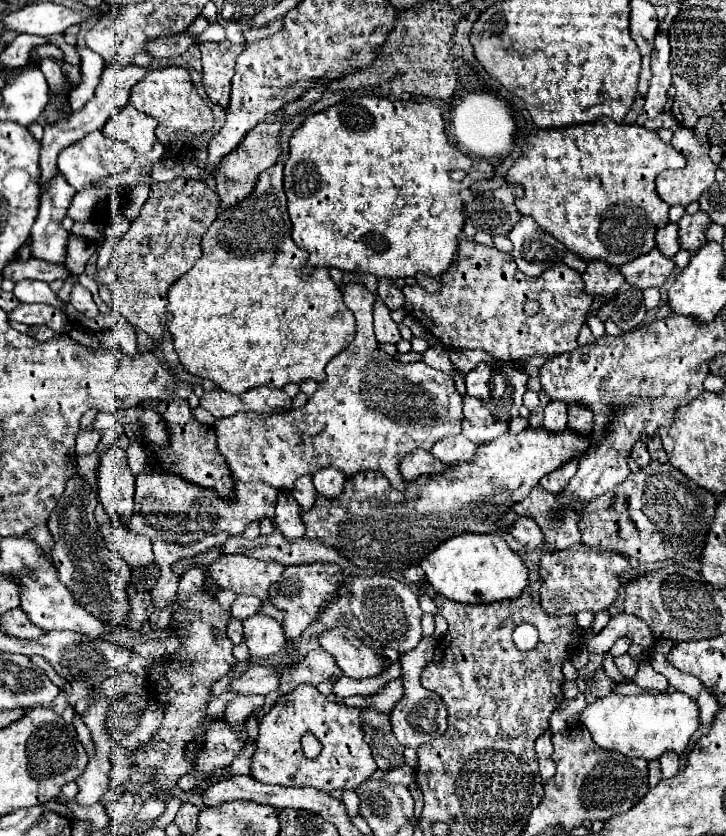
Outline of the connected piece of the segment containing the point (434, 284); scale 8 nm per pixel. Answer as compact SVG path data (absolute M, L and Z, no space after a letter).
M416 274L414 278L416 278L416 282L418 282L424 290L428 290L428 292L440 292L440 282L438 282L436 278L430 278L430 276L426 276L426 274Z

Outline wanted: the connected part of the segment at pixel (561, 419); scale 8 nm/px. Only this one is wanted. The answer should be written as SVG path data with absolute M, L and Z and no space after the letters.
M552 400L544 408L544 428L554 434L566 428L566 404L562 400Z

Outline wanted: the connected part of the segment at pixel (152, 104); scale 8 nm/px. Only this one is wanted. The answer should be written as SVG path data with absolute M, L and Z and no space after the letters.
M168 66L162 70L150 70L132 90L130 90L130 104L152 118L158 120L156 138L164 144L166 154L172 158L188 158L194 152L192 138L208 132L214 126L212 110L206 100L196 92L190 74L186 68Z

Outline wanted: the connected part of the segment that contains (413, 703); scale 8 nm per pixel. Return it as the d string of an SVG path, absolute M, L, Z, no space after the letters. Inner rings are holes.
M425 636L418 646L413 650L402 654L402 686L404 686L404 696L396 702L392 714L390 714L390 722L392 722L392 730L394 736L398 738L398 742L402 746L410 746L410 748L418 748L424 742L430 742L434 738L440 738L446 730L448 730L448 722L446 722L446 706L440 700L440 696L432 690L426 690L420 684L420 674L422 668L432 661L434 650L437 646L437 639L434 636Z

